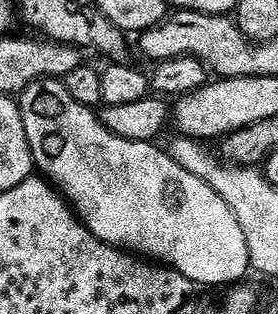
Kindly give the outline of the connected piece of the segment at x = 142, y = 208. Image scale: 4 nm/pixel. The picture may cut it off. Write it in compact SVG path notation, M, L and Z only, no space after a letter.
M44 78L42 82L29 84L24 88L22 94L18 95L17 101L23 117L25 136L29 140L29 148L33 152L35 170L63 195L64 199L73 207L79 221L90 230L93 236L97 236L105 244L119 247L124 252L130 252L136 256L142 256L144 259L170 266L172 270L185 275L196 287L223 285L226 287L228 284L242 283L246 279L243 277L249 274L249 245L246 244L245 234L233 214L233 209L229 208L225 200L205 180L198 179L197 176L193 176L181 168L180 164L175 163L166 149L158 150L158 145L149 142L130 142L113 132L109 132L109 128L103 126L102 117L92 107L77 104L77 100L73 100L73 96L69 96L66 81L58 78Z

